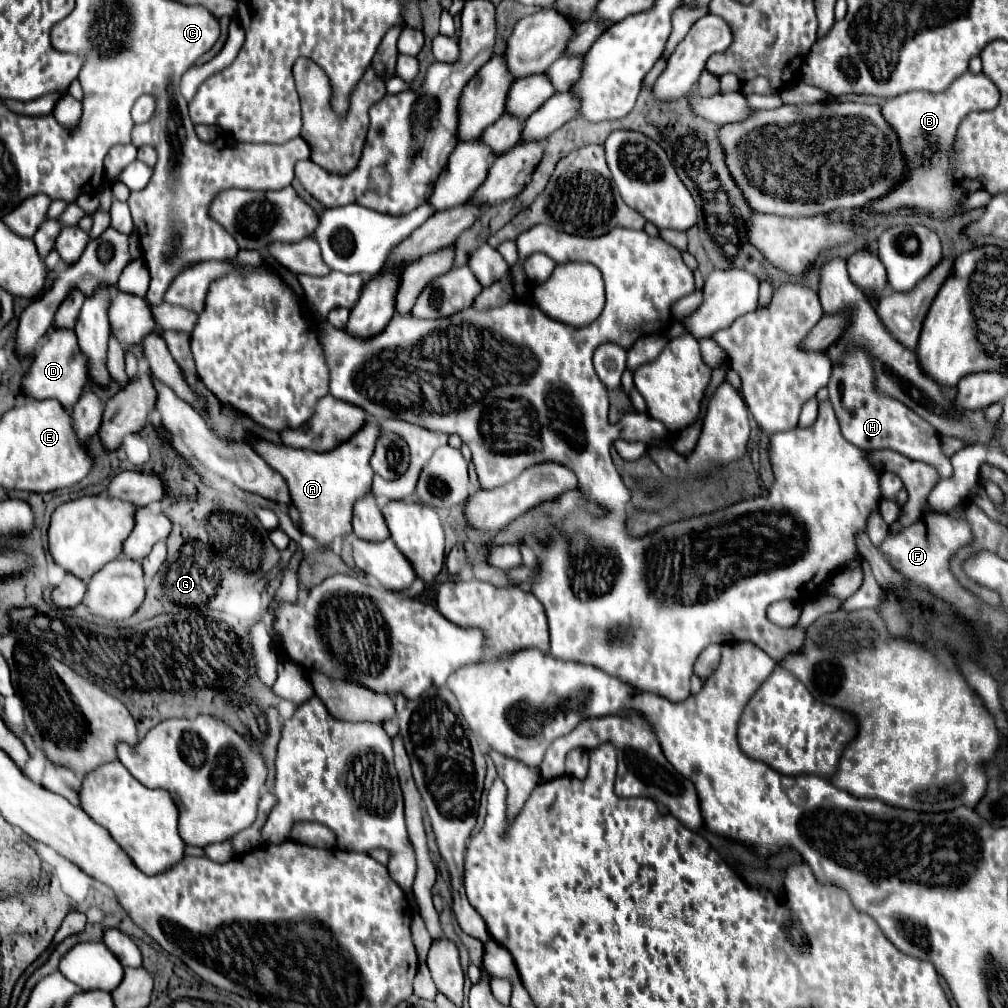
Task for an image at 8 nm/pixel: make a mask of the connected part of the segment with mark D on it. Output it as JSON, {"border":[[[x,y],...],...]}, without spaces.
{"border":[[[52,328],[48,342],[36,352],[28,374],[22,380],[22,388],[32,398],[56,398],[62,406],[70,408],[78,402],[86,386],[86,356],[78,348],[78,338],[74,330]]]}

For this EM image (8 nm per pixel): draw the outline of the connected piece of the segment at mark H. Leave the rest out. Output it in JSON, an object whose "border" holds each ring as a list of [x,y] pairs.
{"border":[[[850,346],[844,356],[844,364],[832,368],[828,390],[842,436],[862,450],[882,450],[882,448],[896,450],[912,460],[920,460],[934,466],[940,478],[948,478],[952,474],[952,466],[942,450],[938,432],[930,432],[930,424],[918,418],[918,414],[912,412],[908,406],[904,406],[902,402],[876,394],[872,380],[874,370],[870,356],[864,348]]]}

